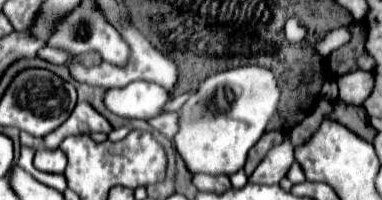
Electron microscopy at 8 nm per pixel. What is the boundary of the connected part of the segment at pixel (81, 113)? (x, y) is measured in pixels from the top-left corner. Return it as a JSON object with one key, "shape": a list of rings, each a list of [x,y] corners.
{"shape":[[[79,103],[73,109],[71,117],[59,129],[45,135],[43,147],[57,149],[61,145],[61,141],[69,135],[89,135],[89,133],[109,133],[109,131],[111,131],[111,125],[103,115],[93,111],[93,107],[89,103]]]}

